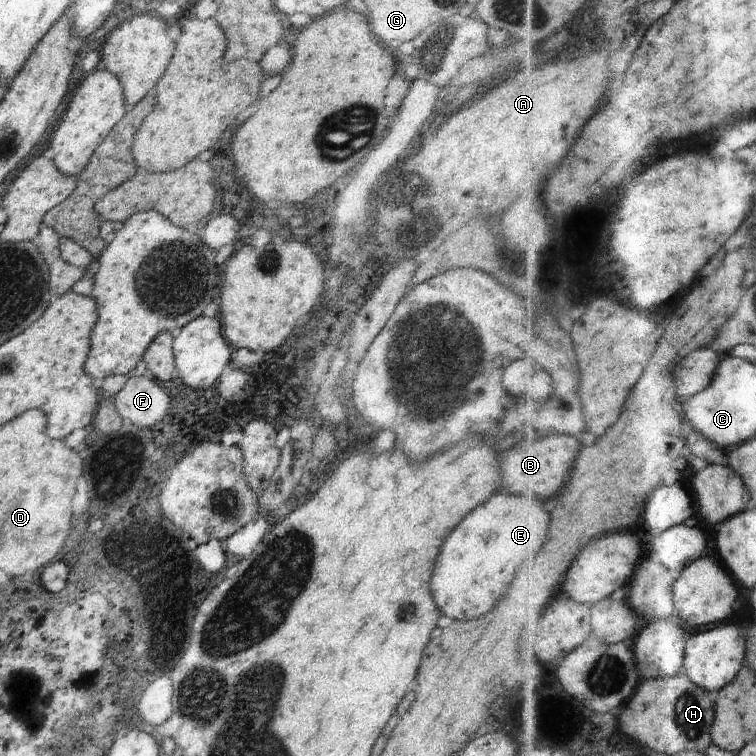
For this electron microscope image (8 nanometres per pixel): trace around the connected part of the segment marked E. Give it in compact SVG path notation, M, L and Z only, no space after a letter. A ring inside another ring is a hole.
M494 494L486 504L470 512L446 538L436 558L432 576L432 596L436 606L450 618L468 620L482 616L498 604L512 582L522 560L538 558L548 540L552 516L544 510L540 498Z

